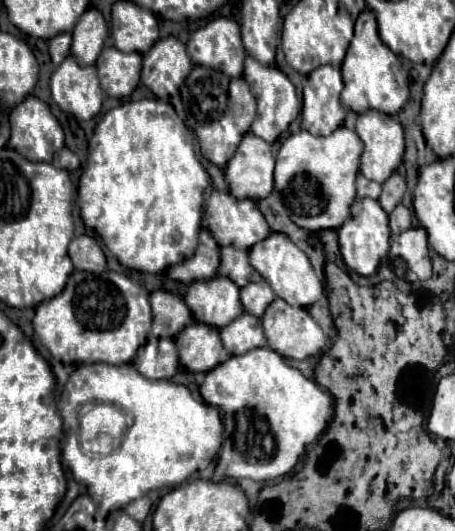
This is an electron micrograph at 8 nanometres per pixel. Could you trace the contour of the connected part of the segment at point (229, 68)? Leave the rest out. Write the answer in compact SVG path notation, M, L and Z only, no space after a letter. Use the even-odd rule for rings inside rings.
M216 18L208 22L190 36L186 48L194 64L216 66L214 70L220 70L228 76L242 76L246 52L240 38L240 26L234 20ZM232 46L234 58L230 58Z

